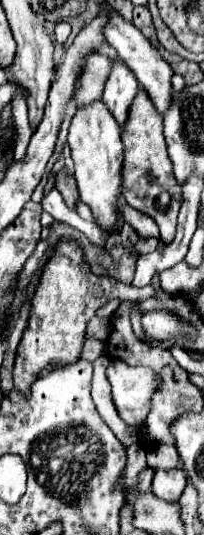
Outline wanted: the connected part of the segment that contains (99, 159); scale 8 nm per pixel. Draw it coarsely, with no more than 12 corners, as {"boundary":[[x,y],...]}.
{"boundary":[[102,101],[68,133],[80,201],[104,233],[118,227],[120,125]]}

